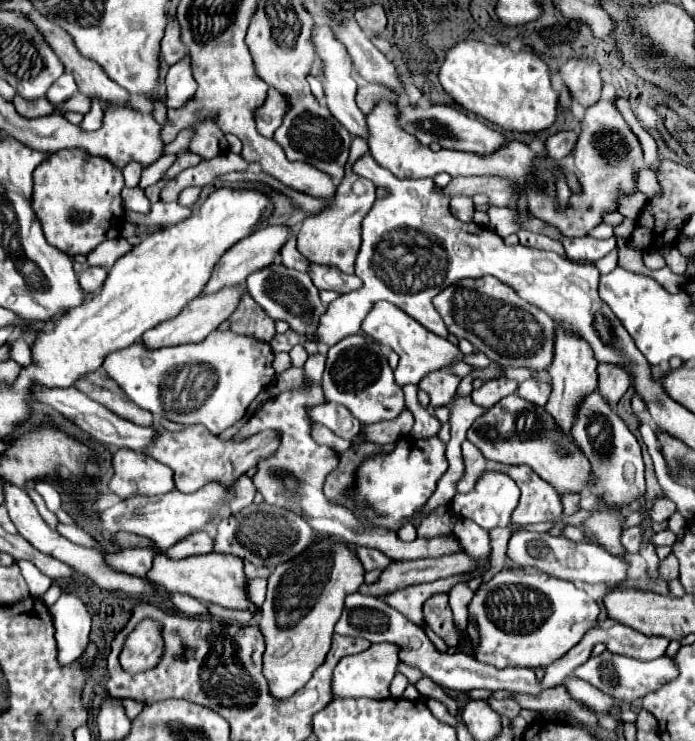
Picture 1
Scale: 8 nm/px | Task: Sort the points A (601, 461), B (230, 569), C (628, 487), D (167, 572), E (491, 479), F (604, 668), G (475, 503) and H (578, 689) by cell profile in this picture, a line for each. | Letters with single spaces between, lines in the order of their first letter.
A C
B D
E G
F
H

